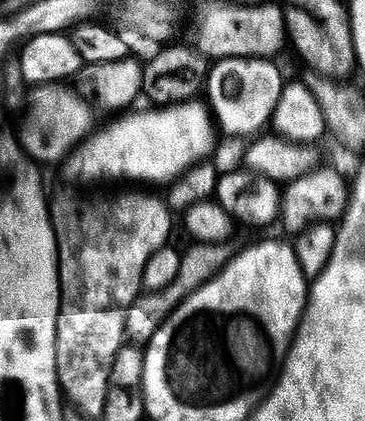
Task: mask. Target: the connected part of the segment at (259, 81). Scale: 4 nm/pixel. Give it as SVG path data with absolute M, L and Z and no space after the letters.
M223 59L210 70L207 103L216 126L222 132L225 130L229 135L256 136L272 124L275 105L279 105L279 97L287 82L277 65L267 59Z

